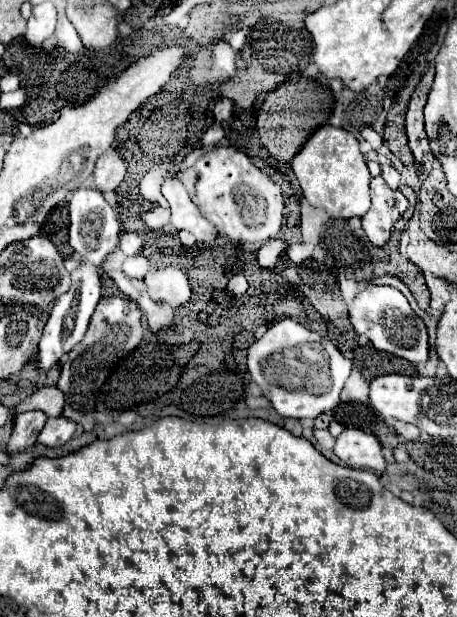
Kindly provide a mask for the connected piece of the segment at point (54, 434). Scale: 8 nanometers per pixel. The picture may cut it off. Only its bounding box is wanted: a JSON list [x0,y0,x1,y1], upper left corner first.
[35,416,77,448]

